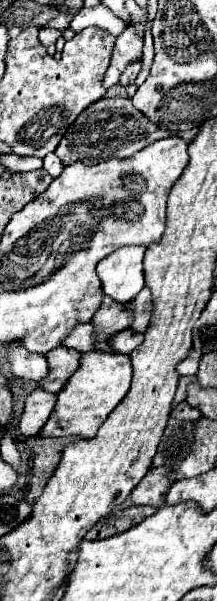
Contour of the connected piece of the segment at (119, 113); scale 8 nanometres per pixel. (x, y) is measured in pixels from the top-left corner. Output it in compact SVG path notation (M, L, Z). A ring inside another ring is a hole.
M105 97L105 99L89 105L83 111L83 115L79 115L75 119L75 123L67 129L59 147L55 149L55 155L63 161L63 165L71 165L75 161L95 165L95 163L111 159L111 157L131 157L133 153L141 151L143 147L151 145L153 141L171 137L171 135L177 135L181 139L185 139L187 143L191 143L191 139L195 139L195 133L199 133L199 127L195 127L191 131L159 129L155 123L151 123L147 117L141 115L141 111L137 111L131 105L131 99L121 99L121 97L107 99Z

